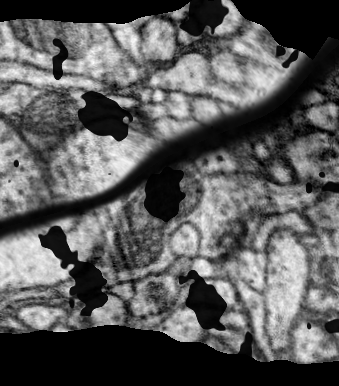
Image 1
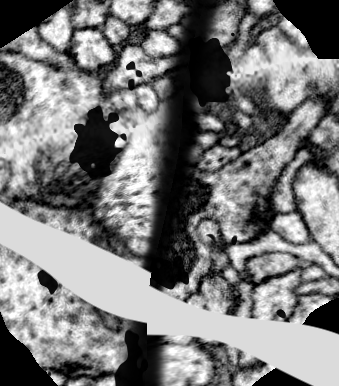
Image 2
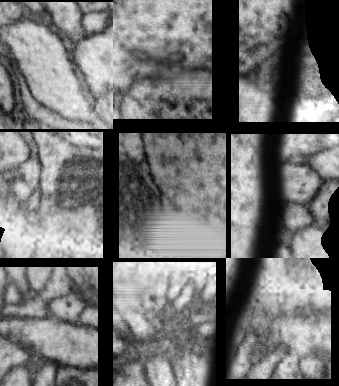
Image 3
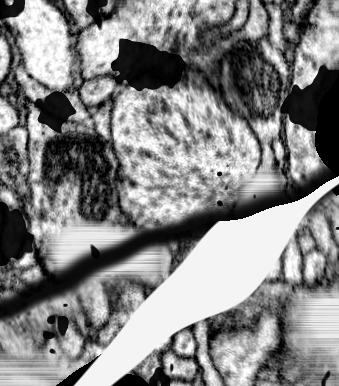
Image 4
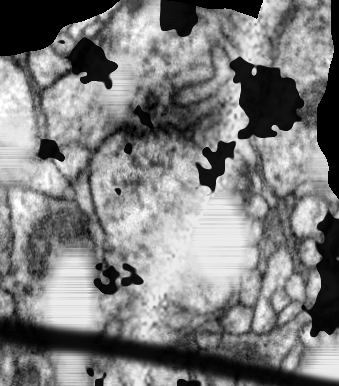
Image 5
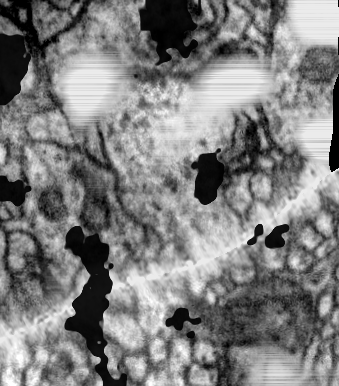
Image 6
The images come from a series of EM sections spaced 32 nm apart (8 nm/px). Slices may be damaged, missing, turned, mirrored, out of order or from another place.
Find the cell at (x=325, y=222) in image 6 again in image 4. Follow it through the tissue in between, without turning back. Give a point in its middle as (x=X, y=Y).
(x=321, y=230)

